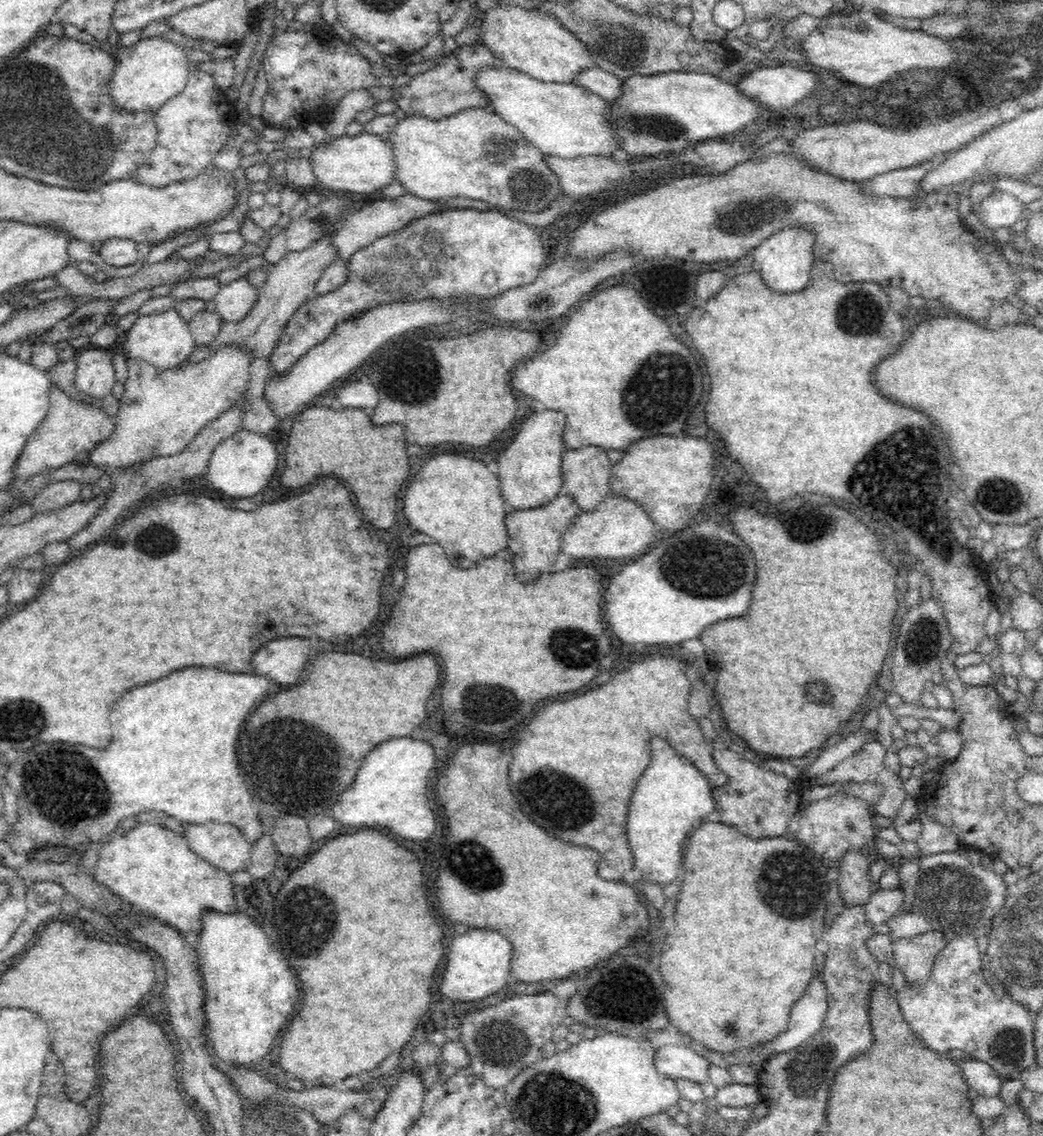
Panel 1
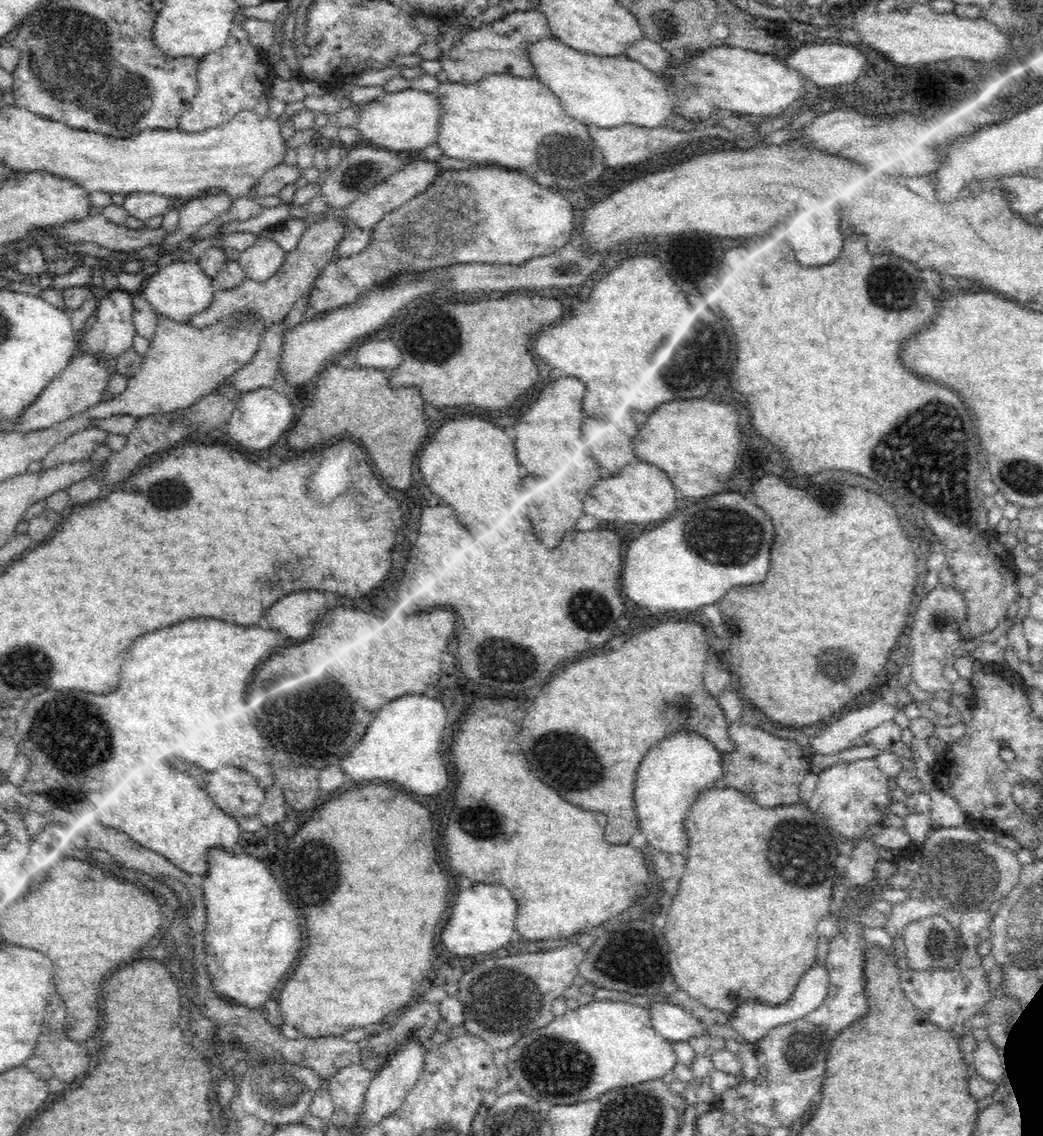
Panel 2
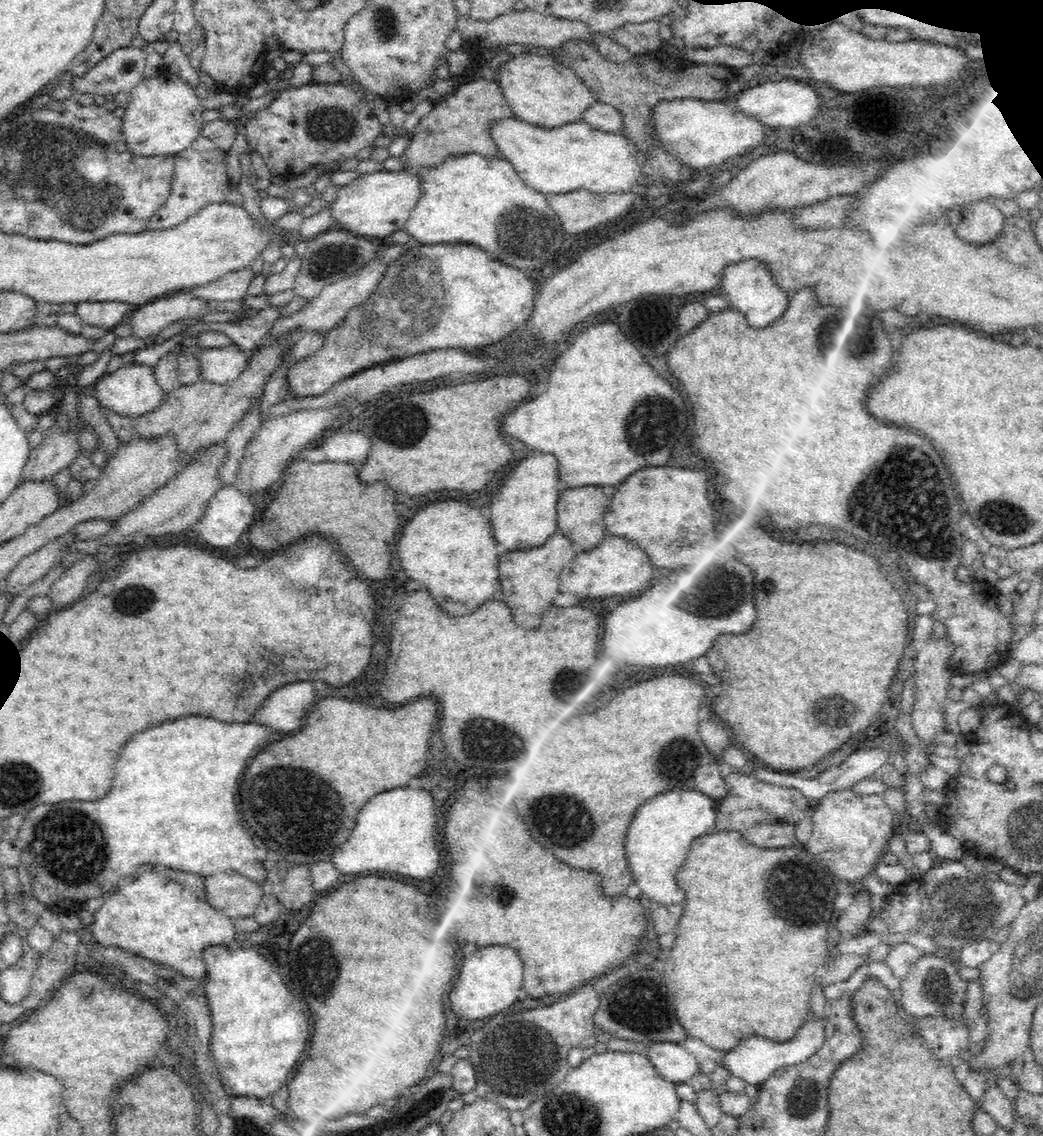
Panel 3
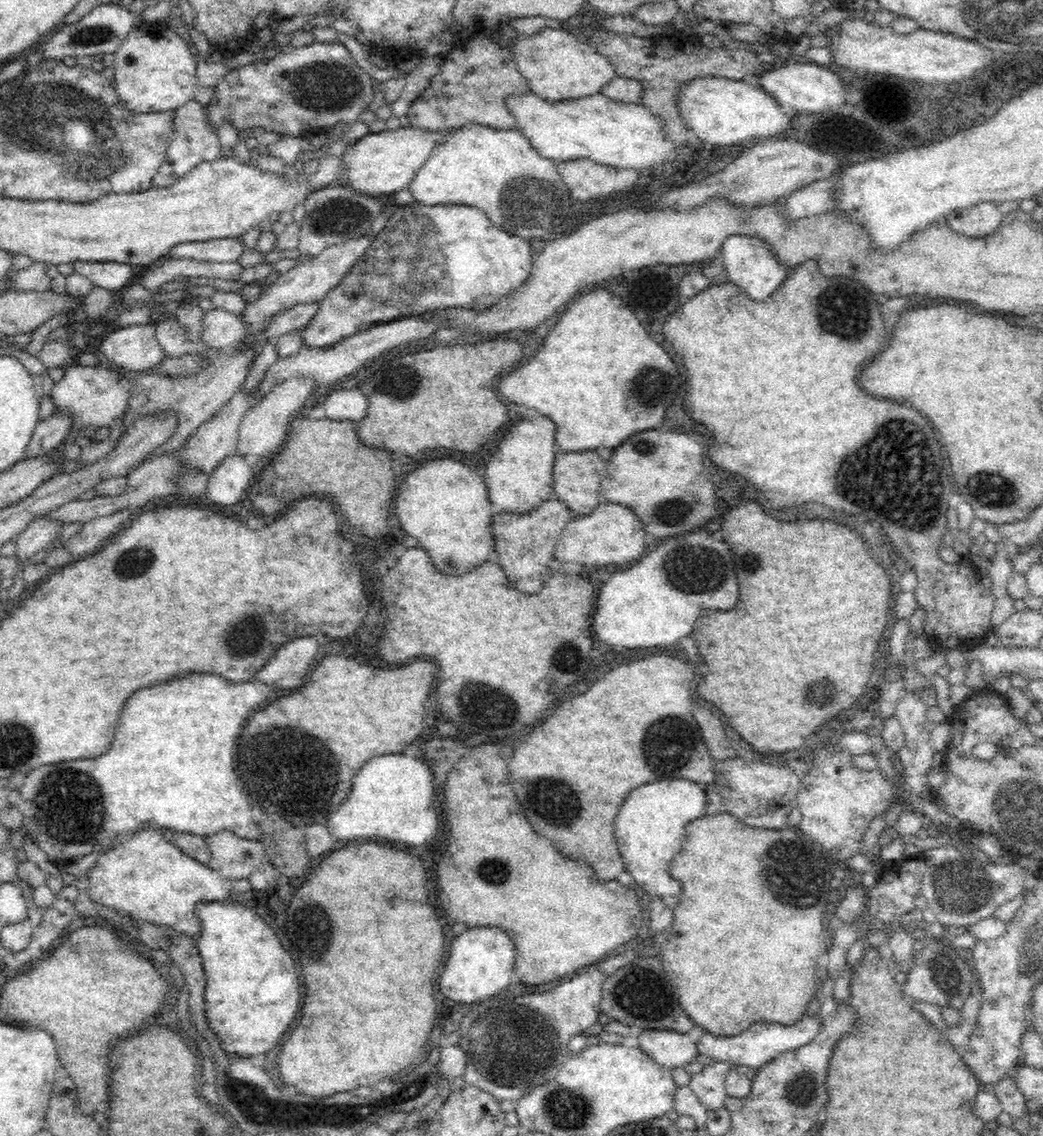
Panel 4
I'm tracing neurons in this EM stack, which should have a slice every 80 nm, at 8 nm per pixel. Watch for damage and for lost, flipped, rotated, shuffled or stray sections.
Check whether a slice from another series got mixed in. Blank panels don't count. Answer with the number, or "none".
none

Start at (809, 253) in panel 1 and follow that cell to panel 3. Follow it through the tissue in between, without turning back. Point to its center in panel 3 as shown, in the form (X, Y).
(749, 286)

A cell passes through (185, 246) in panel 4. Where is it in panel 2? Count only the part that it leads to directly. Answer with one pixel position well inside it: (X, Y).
(270, 185)

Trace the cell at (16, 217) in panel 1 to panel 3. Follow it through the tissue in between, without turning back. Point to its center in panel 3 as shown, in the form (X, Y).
(221, 239)

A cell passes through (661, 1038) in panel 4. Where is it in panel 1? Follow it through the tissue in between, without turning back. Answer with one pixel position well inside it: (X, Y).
(678, 1062)

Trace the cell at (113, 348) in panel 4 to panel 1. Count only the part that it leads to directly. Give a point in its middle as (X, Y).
(165, 339)

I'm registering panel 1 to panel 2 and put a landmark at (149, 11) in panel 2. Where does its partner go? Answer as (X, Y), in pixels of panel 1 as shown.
(111, 62)

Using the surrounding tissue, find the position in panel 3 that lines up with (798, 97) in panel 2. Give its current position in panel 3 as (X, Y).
(740, 139)

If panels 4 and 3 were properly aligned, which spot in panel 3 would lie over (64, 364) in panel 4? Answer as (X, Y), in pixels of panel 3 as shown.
(52, 404)

